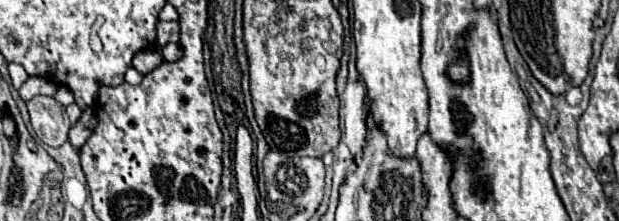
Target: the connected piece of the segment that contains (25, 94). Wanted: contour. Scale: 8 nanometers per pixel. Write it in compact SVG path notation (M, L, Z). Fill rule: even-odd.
M35 76L35 78L29 78L21 88L19 88L19 94L21 94L21 98L25 100L25 102L29 102L33 96L37 96L37 94L43 94L43 96L55 96L55 86L49 82L49 80L45 80L45 78L41 78L41 76Z

